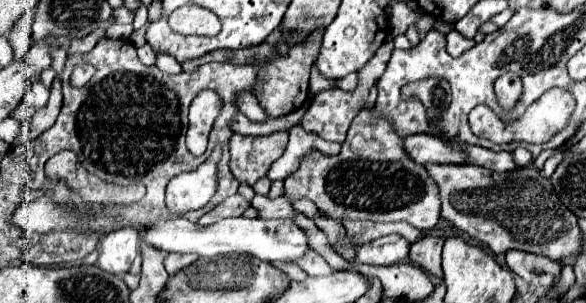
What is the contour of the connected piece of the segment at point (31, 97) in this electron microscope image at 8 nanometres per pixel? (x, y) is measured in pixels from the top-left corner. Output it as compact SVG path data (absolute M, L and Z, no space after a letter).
M33 82L33 86L29 86L23 102L29 104L35 112L43 110L47 106L47 100L49 100L49 90L41 84L41 82Z

